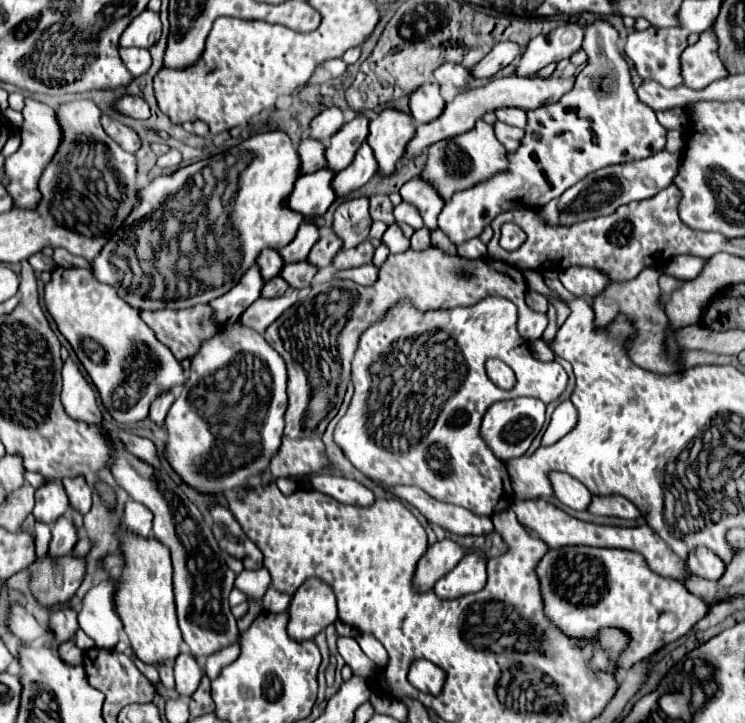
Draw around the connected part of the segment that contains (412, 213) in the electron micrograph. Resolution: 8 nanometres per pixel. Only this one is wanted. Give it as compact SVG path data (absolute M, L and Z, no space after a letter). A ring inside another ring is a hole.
M404 201L394 209L394 217L396 217L396 221L408 223L414 229L420 229L424 225L424 221L422 221L422 217L418 213L418 207L410 205L410 203L404 203Z

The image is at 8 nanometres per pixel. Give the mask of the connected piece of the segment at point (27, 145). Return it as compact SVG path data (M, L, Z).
M28 97L26 107L22 109L24 123L22 123L22 145L20 149L6 159L6 173L10 177L8 191L12 191L12 197L16 197L16 207L36 207L40 201L38 191L38 179L48 165L48 159L52 159L52 153L56 153L56 147L60 143L60 125L56 123L56 113L52 107Z

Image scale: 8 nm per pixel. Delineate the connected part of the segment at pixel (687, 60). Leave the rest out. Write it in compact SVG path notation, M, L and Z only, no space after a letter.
M712 29L700 33L700 41L684 49L680 57L680 75L686 87L700 89L716 79L724 79L724 67L718 59L716 37Z

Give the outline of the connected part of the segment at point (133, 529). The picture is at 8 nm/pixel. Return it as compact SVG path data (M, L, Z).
M128 499L126 505L124 505L124 511L122 511L120 525L128 533L148 537L150 531L152 531L152 513L144 505L136 503L134 499Z

